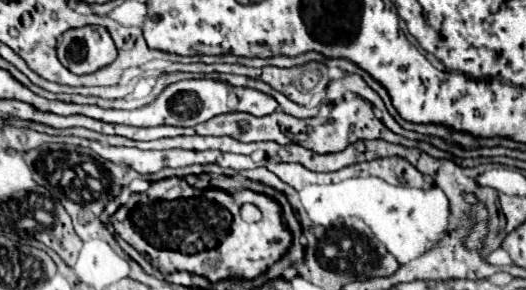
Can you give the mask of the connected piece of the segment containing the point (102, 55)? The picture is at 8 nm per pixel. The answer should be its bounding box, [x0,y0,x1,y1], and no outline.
[57,27,117,75]

